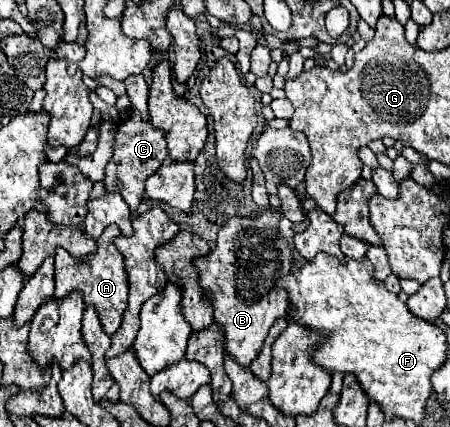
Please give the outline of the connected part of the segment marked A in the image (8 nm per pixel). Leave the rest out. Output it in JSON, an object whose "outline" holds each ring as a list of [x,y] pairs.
{"outline":[[[107,226],[97,238],[97,250],[83,260],[69,256],[63,248],[59,248],[55,256],[55,298],[61,300],[75,290],[81,292],[85,306],[93,306],[97,310],[103,330],[109,336],[119,328],[123,310],[127,308],[127,272],[123,268],[123,256],[113,244],[115,236],[119,236],[119,228]]]}

